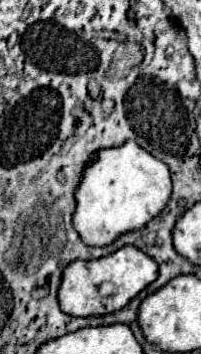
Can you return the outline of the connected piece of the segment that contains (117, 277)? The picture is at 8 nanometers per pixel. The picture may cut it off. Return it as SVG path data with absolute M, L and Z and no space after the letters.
M123 245L121 249L91 261L71 261L59 283L59 305L63 313L75 317L89 317L89 315L107 315L121 307L125 307L143 287L153 283L157 277L157 265L147 257L141 249L133 245Z

